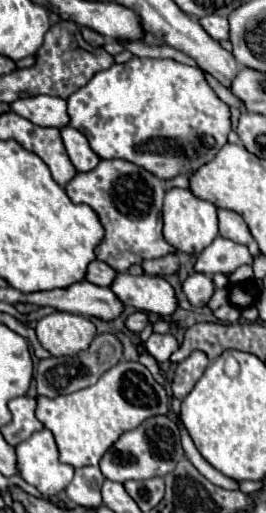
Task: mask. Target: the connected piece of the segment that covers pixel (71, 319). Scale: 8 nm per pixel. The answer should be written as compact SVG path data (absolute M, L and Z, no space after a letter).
M52 312L38 320L36 336L52 356L74 356L90 346L96 326L78 314Z

